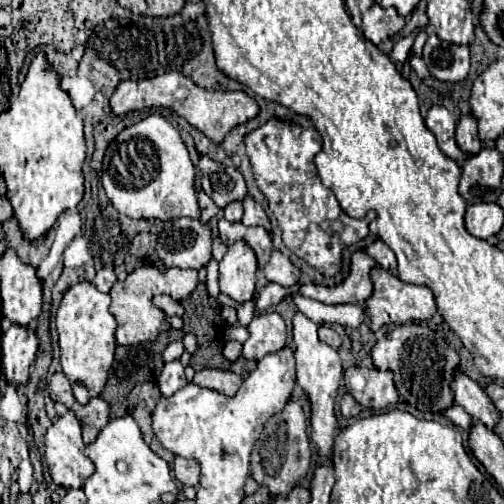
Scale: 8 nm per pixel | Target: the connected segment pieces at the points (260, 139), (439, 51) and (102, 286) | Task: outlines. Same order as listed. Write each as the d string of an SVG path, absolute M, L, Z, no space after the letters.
M272 118L258 130L250 132L244 138L244 144L256 186L266 196L268 206L282 228L284 244L322 276L336 276L342 268L342 252L368 236L368 222L350 218L340 208L332 190L322 186L312 162L322 150L320 134L298 124Z
M436 34L428 36L422 50L422 60L426 62L430 74L442 82L460 82L470 72L468 46L444 42Z
M102 268L102 270L96 272L94 286L96 286L100 292L110 292L110 288L114 286L114 282L116 282L116 274L114 274L114 270Z

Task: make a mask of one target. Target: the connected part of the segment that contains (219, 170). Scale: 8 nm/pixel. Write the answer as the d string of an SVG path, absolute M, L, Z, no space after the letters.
M202 156L198 166L202 172L202 190L216 202L218 208L246 196L244 176L236 168L222 166L208 156Z

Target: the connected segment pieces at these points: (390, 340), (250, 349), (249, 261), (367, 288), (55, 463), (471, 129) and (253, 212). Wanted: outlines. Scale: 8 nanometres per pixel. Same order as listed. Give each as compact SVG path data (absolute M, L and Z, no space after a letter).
M402 324L392 332L388 332L386 336L378 338L376 344L372 346L370 356L376 368L394 372L394 384L398 388L398 394L402 396L404 402L408 402L416 410L436 414L452 406L454 396L450 390L450 382L452 382L454 370L460 364L460 356L430 326Z
M266 312L256 316L250 324L250 338L244 342L242 356L246 360L260 360L270 352L278 352L286 346L286 324L280 314Z
M246 242L228 246L220 262L220 290L234 302L248 302L256 294L258 262L254 250Z
M364 250L352 254L352 270L350 276L334 288L328 286L316 286L316 284L304 284L300 286L300 294L314 300L320 300L324 304L364 304L372 296L372 280L370 270L376 268L376 260Z
M68 410L48 428L44 458L52 480L64 488L82 488L86 478L94 474L94 464L84 454L82 428L74 412Z
M470 114L462 116L462 120L456 126L456 144L468 156L478 154L482 150L482 140L478 138L476 120Z
M246 196L246 198L242 200L242 204L244 204L244 218L242 218L242 224L244 224L244 226L246 226L246 224L260 224L260 226L266 228L268 232L272 230L270 218L266 216L264 208L262 208L258 202L254 202L250 196Z

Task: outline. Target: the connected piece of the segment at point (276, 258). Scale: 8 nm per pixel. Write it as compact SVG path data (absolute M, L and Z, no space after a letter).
M274 250L268 264L264 266L264 276L270 282L276 282L276 284L280 284L284 288L290 288L300 280L300 270L290 262L288 256Z

